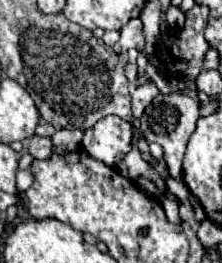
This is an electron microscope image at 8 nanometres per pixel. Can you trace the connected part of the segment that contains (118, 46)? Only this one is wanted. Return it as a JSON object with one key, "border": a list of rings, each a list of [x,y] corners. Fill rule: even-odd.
{"border":[[[133,18],[131,22],[127,22],[121,28],[119,42],[113,44],[113,50],[117,54],[127,52],[129,48],[137,48],[137,50],[143,50],[145,48],[145,38],[143,38],[143,30],[141,30],[141,20],[139,18]]]}

